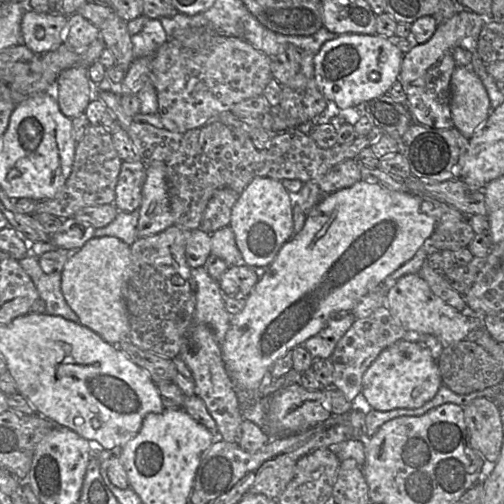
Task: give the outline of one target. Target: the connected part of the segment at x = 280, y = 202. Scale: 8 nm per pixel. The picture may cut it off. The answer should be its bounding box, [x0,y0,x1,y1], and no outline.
[229,177,293,268]

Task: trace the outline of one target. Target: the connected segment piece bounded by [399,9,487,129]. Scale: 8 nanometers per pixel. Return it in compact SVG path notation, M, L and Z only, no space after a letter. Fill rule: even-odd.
M461 9L453 17L437 25L433 36L423 44L404 54L399 81L407 96L407 109L413 123L437 129L454 126L450 111L450 82L456 63L452 51L456 46L476 45L481 28L487 21L484 17L468 9Z

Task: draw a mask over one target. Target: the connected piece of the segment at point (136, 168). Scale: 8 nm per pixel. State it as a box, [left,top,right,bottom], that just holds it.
[114,159,147,212]

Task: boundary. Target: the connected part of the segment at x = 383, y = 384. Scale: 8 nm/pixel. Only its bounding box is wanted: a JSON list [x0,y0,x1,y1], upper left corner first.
[362,339,442,409]

